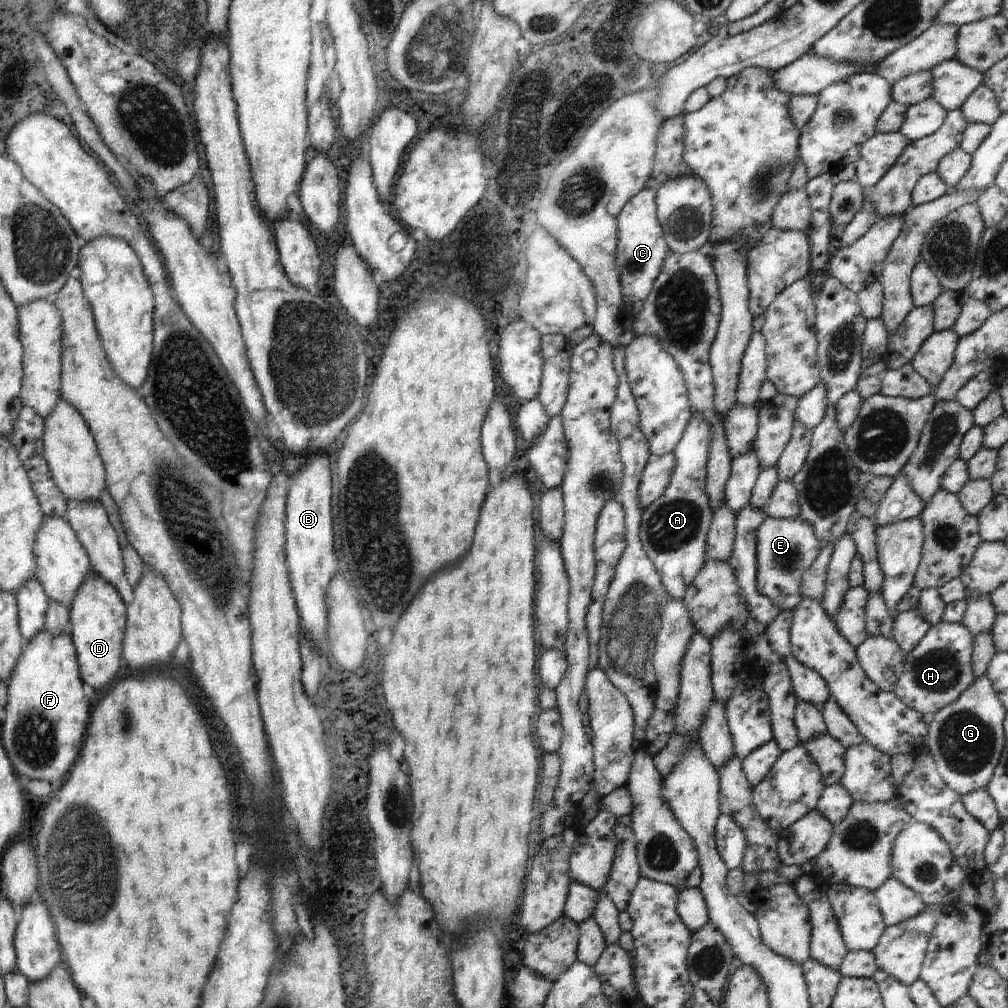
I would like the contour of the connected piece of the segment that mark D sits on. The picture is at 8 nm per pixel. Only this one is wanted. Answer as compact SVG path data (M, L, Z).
M88 572L84 582L74 594L69 608L70 624L80 678L96 692L106 688L122 668L122 640L126 630L126 603L112 584L108 584L98 572Z

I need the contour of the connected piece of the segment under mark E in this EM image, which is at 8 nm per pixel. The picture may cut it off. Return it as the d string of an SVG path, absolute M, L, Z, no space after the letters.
M766 516L756 530L757 575L756 588L768 597L781 611L793 611L802 600L800 580L802 574L814 564L821 549L821 543L814 528L802 518L777 519Z

